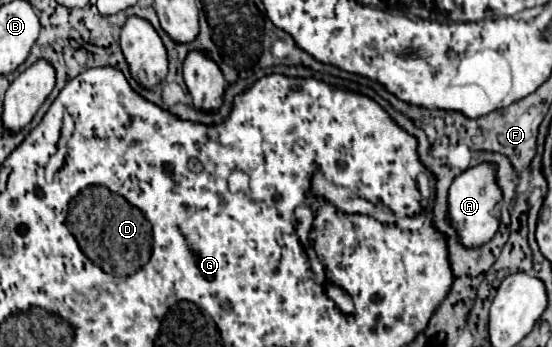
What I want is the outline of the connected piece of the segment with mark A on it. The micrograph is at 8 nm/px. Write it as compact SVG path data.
M480 164L474 168L468 168L460 176L454 178L450 190L448 190L448 222L458 232L458 242L464 248L480 248L486 244L498 230L498 220L492 218L492 208L496 202L502 200L502 192L494 182L494 166L492 164Z

